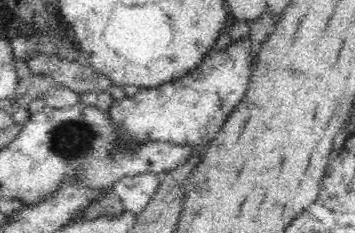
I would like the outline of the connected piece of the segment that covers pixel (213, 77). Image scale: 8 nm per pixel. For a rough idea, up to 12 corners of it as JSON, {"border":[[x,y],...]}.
{"border":[[246,36],[115,100],[123,143],[206,147],[249,88]]}

